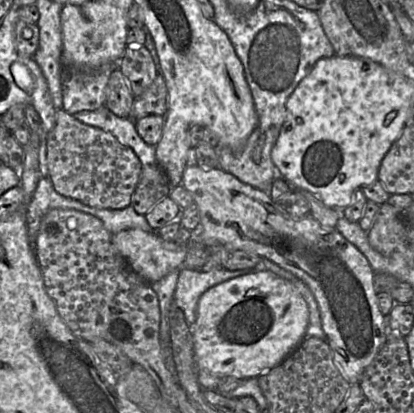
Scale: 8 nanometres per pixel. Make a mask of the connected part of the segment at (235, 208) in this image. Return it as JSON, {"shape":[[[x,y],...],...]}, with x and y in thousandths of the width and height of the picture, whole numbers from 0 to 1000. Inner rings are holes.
{"shape":[[[454,400],[437,443],[464,472],[483,511],[483,540],[461,559],[457,593],[536,591],[614,610],[645,625],[729,678],[754,705],[773,751],[773,770],[804,872],[843,930],[867,925],[879,893],[896,879],[935,818],[935,772],[913,738],[903,697],[906,659],[879,615],[826,571],[812,552],[783,550],[751,521],[710,528],[676,506],[640,465],[585,443],[536,409],[495,409]]]}

